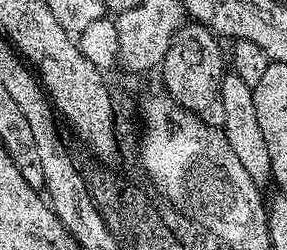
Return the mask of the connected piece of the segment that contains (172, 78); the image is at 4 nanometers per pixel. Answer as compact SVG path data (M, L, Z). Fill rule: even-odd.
M184 24L175 34L171 47L166 56L163 57L161 73L166 93L171 95L173 101L185 107L193 116L205 120L210 126L219 126L225 116L224 105L221 102L221 86L225 75L225 50L222 50L220 39L212 30L198 24Z

